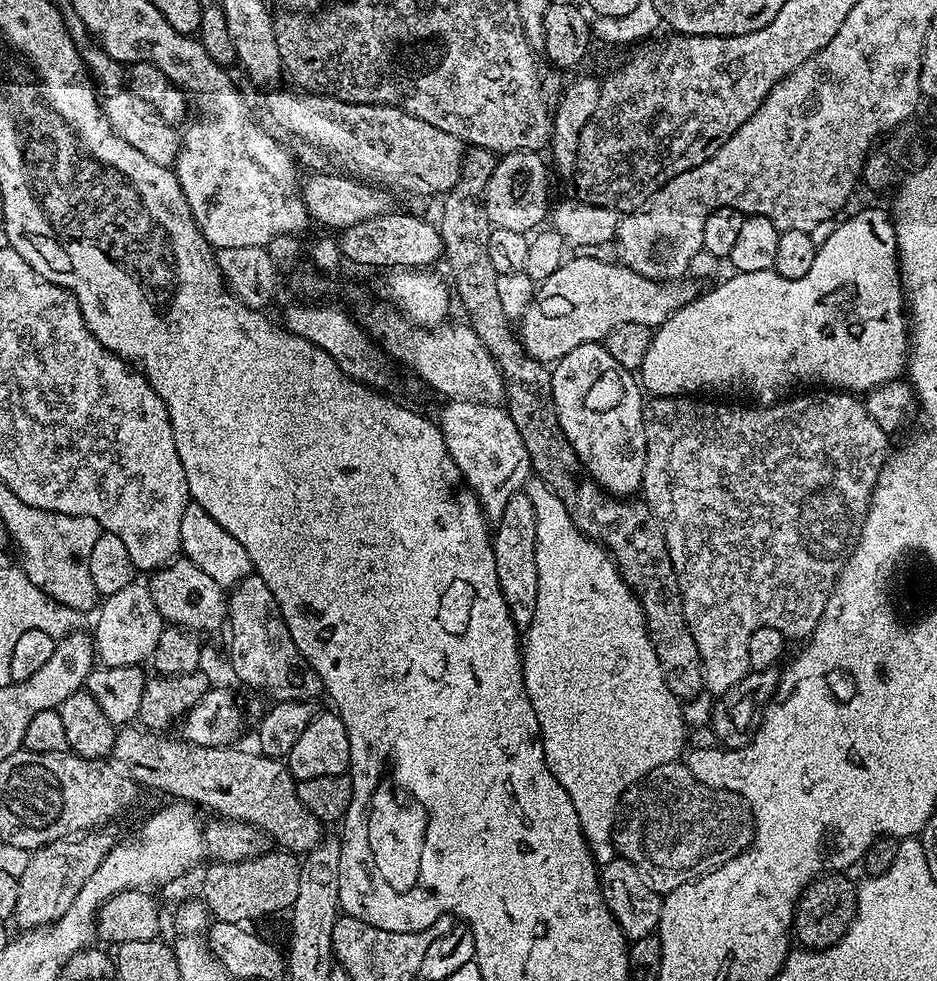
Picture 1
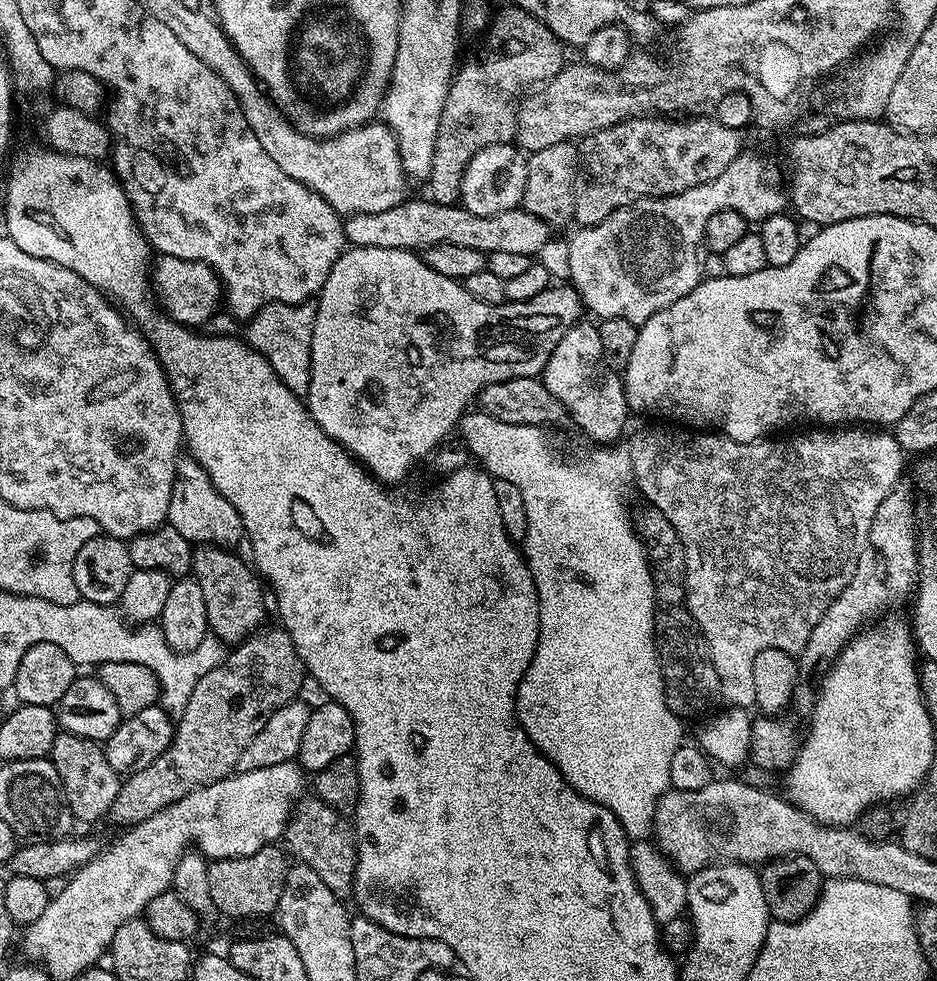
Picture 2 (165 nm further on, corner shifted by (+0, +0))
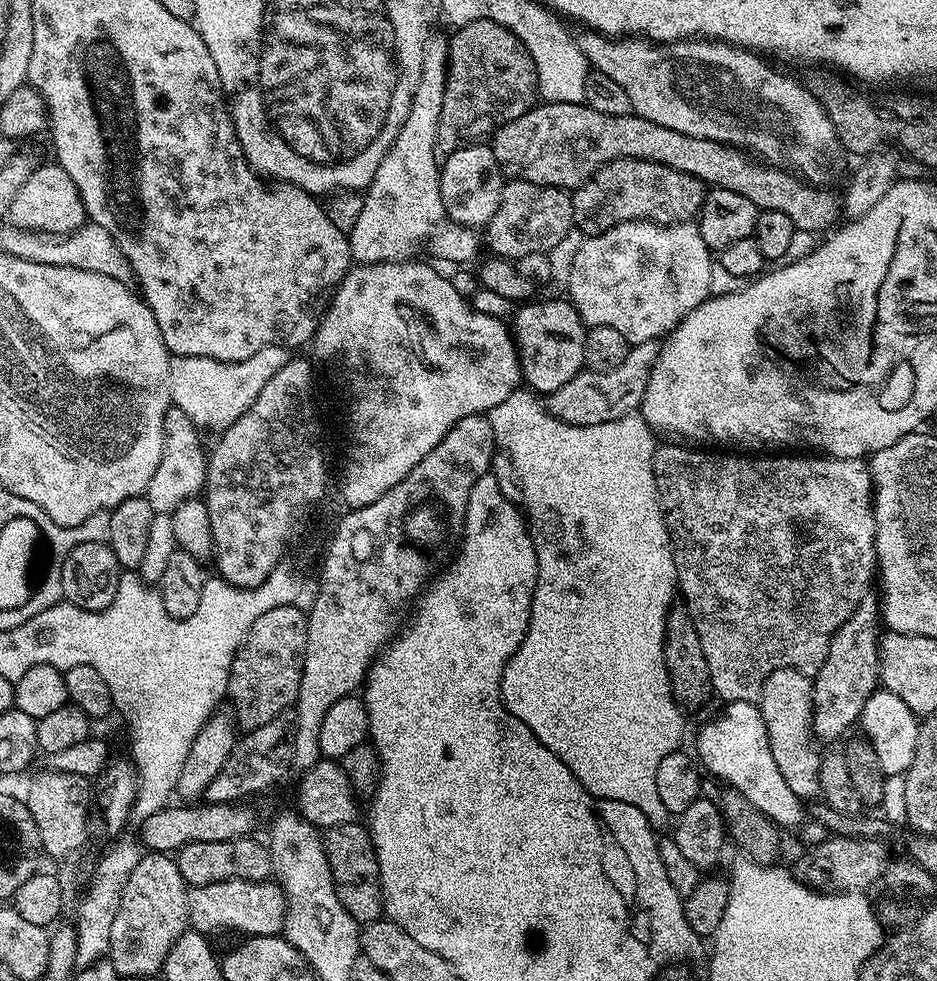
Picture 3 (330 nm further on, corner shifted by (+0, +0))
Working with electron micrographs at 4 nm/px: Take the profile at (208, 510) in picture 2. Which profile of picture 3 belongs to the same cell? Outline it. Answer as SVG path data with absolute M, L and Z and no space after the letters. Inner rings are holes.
M169 407L164 414L164 441L162 442L162 462L158 462L158 470L154 470L154 478L150 478L150 486L146 497L156 514L171 514L176 507L187 499L199 497L204 490L208 473L208 457L206 448L200 445L201 429L196 427L182 410Z

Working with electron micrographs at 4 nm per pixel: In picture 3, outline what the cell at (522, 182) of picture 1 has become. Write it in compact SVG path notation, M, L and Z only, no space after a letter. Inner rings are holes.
M477 142L459 148L442 162L440 169L440 193L445 217L454 224L483 229L498 210L503 185L504 176L496 165L491 145Z

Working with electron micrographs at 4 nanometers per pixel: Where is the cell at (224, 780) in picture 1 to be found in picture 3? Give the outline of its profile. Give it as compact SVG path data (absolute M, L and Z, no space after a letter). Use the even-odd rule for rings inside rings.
M353 822L327 829L324 853L330 862L330 874L334 878L338 902L346 906L350 918L354 918L361 926L381 919L384 916L384 899L380 897L380 871L367 827L363 823Z

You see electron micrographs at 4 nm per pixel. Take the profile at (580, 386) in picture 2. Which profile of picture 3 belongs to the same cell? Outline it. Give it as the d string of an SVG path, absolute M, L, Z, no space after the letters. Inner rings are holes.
M567 299L548 300L545 304L524 302L515 309L510 331L520 355L522 380L531 391L547 394L566 386L585 367L586 325L578 310Z

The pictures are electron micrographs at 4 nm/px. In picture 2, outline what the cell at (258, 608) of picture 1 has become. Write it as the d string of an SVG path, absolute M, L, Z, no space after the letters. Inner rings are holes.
M215 544L197 545L193 549L191 567L192 578L201 587L205 600L209 631L224 644L237 644L247 639L265 623L266 616L265 589L261 579L246 560L244 562L231 552Z

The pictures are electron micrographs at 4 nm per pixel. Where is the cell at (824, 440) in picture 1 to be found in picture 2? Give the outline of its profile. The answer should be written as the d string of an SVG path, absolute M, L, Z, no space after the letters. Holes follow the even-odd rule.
M830 426L821 430L812 430L816 432L806 432L798 436L788 436L785 440L776 440L777 438L765 438L763 440L755 440L754 442L734 442L730 437L723 434L717 434L712 430L683 430L679 432L676 428L640 428L632 436L632 441L626 444L628 449L628 457L632 463L632 480L640 487L640 492L645 496L647 503L651 507L662 510L662 514L666 514L666 522L670 522L670 526L674 526L674 530L678 534L678 538L684 547L686 554L686 582L684 583L684 591L686 593L686 603L690 614L694 618L694 622L699 626L700 633L704 636L706 646L710 650L710 658L714 662L714 670L718 670L718 678L720 679L721 697L731 707L751 709L756 703L754 698L753 670L754 658L758 658L758 654L762 654L762 650L786 650L793 654L799 654L806 646L806 638L810 638L810 634L814 630L814 626L818 626L818 618L822 618L822 614L826 614L826 610L830 606L830 602L834 602L834 598L838 598L838 594L842 594L842 590L846 590L846 582L850 582L851 576L854 575L854 566L858 566L858 554L862 554L862 546L866 546L866 534L870 534L870 522L874 522L874 514L878 514L878 506L882 506L882 502L892 492L893 488L901 483L900 471L904 468L904 459L906 453L903 448L898 446L895 435L886 433L884 430L869 430L864 426Z

